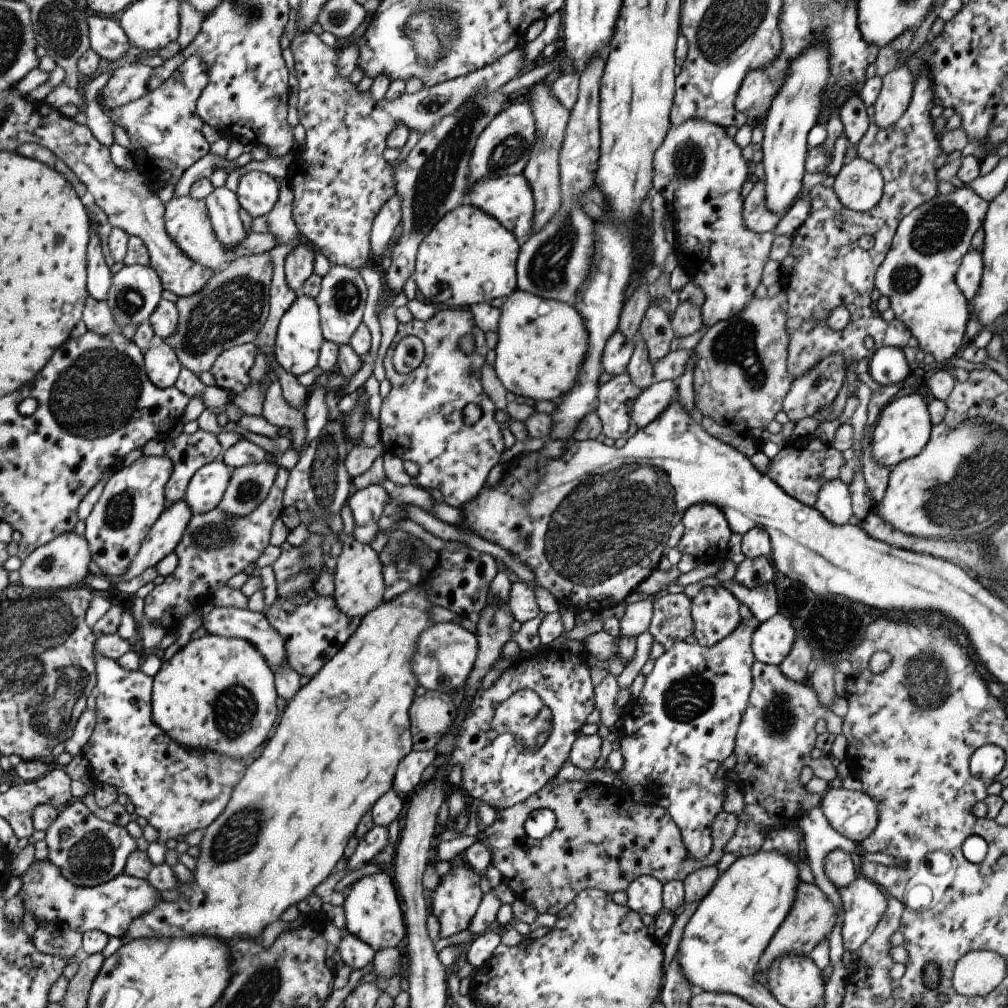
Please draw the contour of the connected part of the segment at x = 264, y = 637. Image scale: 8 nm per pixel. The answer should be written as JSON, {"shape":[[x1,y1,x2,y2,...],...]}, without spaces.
{"shape":[[215,605,204,608,202,613,201,627,204,628,207,633,227,638,242,638,242,640,248,640,250,644,254,644,254,646,260,650,260,653,266,658,266,662,268,662,268,666,270,666,272,670,276,668,276,666,282,666,283,663,286,663,282,636,274,632,274,628,270,626,266,615,251,612,248,609,240,610,240,608,219,607]]}

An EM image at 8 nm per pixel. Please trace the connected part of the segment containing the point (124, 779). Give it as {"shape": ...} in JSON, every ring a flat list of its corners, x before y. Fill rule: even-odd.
{"shape":[[96,653,96,727,90,740,86,742,82,754,89,762,94,778,102,785,110,784,125,794,136,808,138,817,144,817,148,825,158,832,158,838,150,842,147,856,152,865,165,863,168,839,176,839,200,828,207,828,226,808,234,786,240,782,246,766,238,762,240,758,224,758,212,750,186,749,172,738,152,719,151,691,153,678,142,670,128,671,118,665,116,660]]}

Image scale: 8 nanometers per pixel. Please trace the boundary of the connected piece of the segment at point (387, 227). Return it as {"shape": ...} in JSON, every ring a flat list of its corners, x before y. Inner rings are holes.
{"shape":[[394,194,385,206,378,212,371,231,371,252,376,261,382,261,385,257,384,250,392,246,392,237,396,226,401,222,402,206,400,196]]}

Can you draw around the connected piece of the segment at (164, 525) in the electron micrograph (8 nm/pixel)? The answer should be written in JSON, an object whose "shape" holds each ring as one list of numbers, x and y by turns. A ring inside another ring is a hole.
{"shape":[[178,500,170,508,166,508,162,512,162,516,150,528,138,554,132,558,128,570,118,580,128,582,140,576,147,568,156,567,165,556,174,552,188,528,192,516,193,513,185,500]]}

